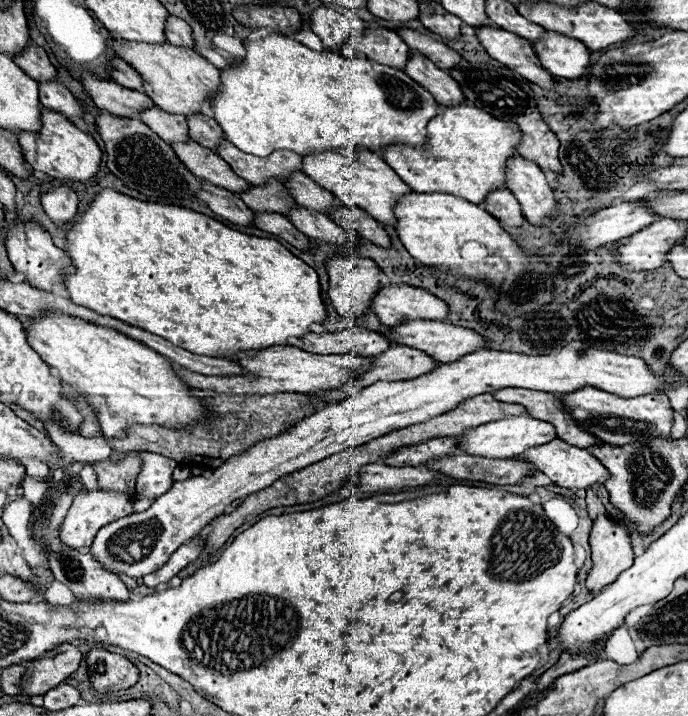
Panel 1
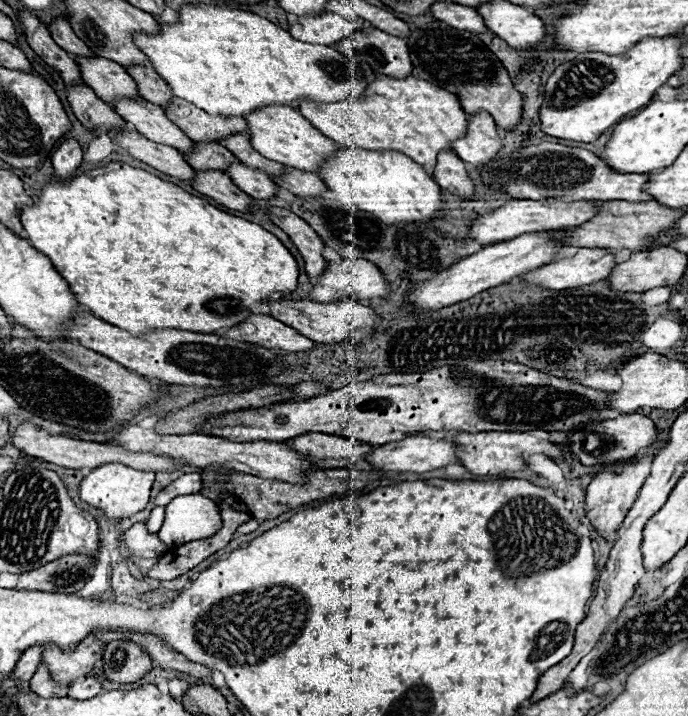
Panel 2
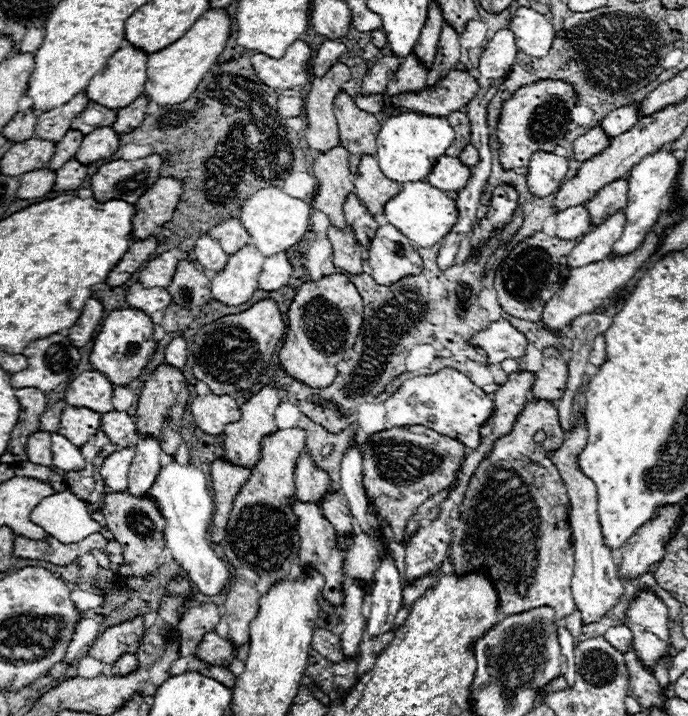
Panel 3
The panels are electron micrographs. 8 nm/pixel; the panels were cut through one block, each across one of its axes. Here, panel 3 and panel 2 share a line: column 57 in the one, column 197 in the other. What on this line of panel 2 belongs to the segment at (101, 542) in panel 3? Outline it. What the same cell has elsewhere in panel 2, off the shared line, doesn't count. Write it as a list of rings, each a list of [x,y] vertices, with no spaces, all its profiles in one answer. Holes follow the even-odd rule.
[[[234,508],[220,510],[220,518],[222,518],[222,528],[214,536],[202,538],[202,540],[194,540],[194,542],[182,544],[178,548],[170,548],[148,570],[148,576],[156,578],[156,580],[174,580],[174,578],[186,574],[190,568],[194,568],[202,560],[206,560],[210,554],[214,554],[216,550],[224,548],[232,540],[236,528],[250,520],[248,514],[236,512]]]

